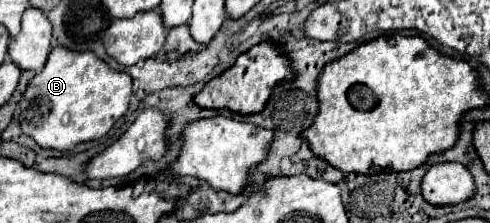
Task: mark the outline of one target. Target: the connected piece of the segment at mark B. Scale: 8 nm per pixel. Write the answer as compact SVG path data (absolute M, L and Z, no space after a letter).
M54 47L40 73L28 83L20 105L20 127L40 147L68 151L78 143L98 139L126 113L132 77L110 69L92 51Z

